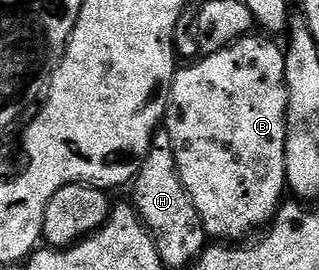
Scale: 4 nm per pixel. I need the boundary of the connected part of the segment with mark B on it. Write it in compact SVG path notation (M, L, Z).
M255 34L248 35L246 38L242 40L236 40L235 43L231 44L227 48L223 48L219 52L212 52L210 54L204 55L202 58L203 60L199 60L196 62L192 68L187 68L184 70L176 71L175 80L171 83L171 99L167 106L167 114L165 117L165 132L167 128L167 136L171 141L169 141L169 147L171 153L175 156L175 161L177 162L177 170L181 174L181 182L183 185L187 187L187 193L191 196L191 201L193 202L193 206L196 210L199 211L199 220L203 224L203 228L207 231L208 237L214 238L215 236L217 239L216 241L219 242L239 242L242 236L247 236L250 234L254 228L262 229L264 226L270 225L271 221L275 218L275 213L279 211L281 205L284 203L285 193L288 191L287 187L287 171L285 170L285 142L287 141L287 87L285 86L285 82L283 81L283 75L285 74L285 62L283 61L283 53L284 49L282 47L279 48L275 44L270 44L267 40L258 40L255 37Z

